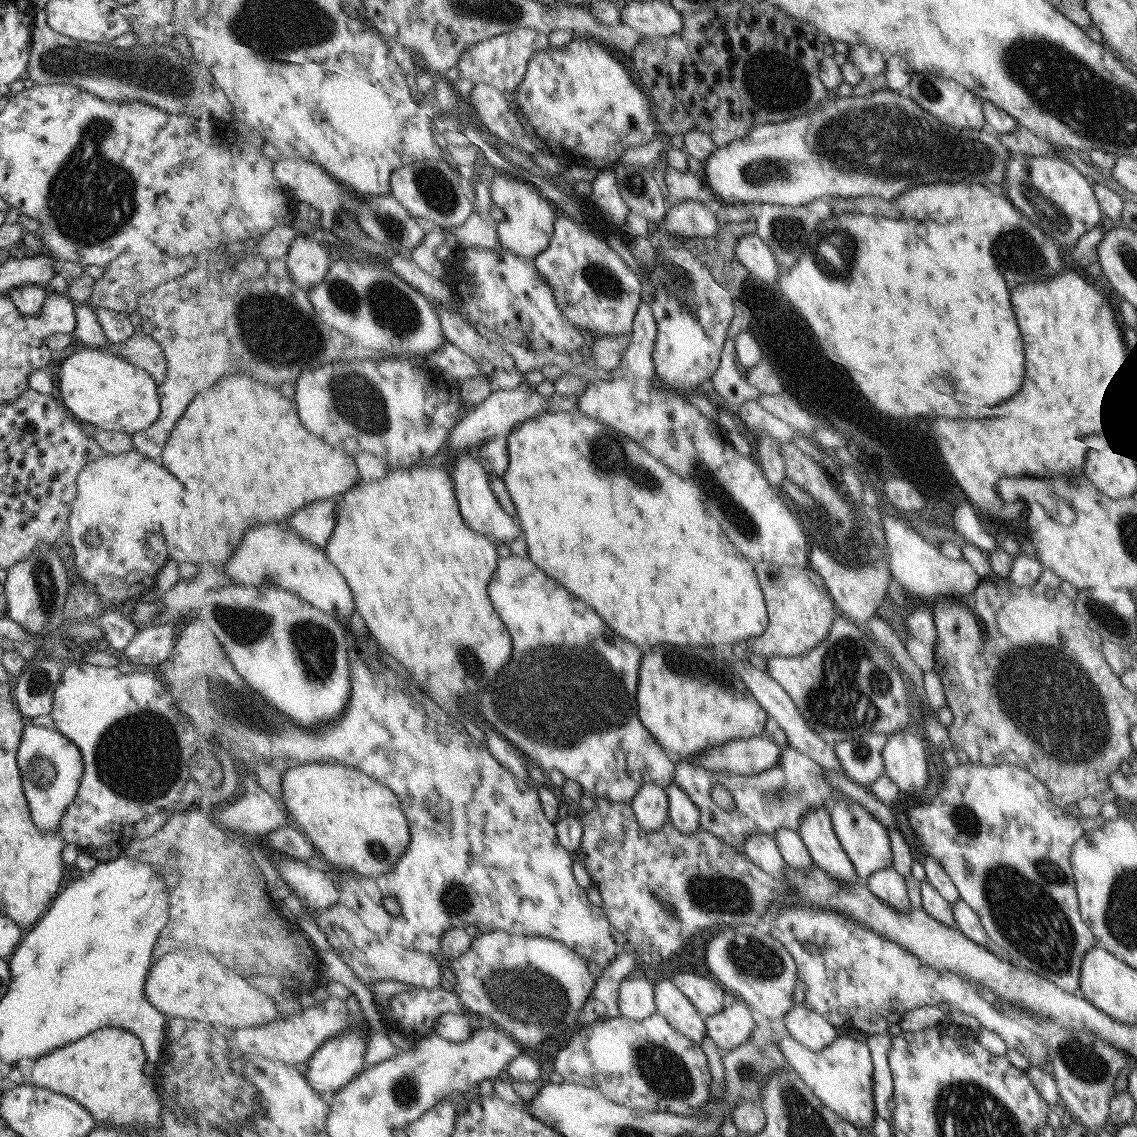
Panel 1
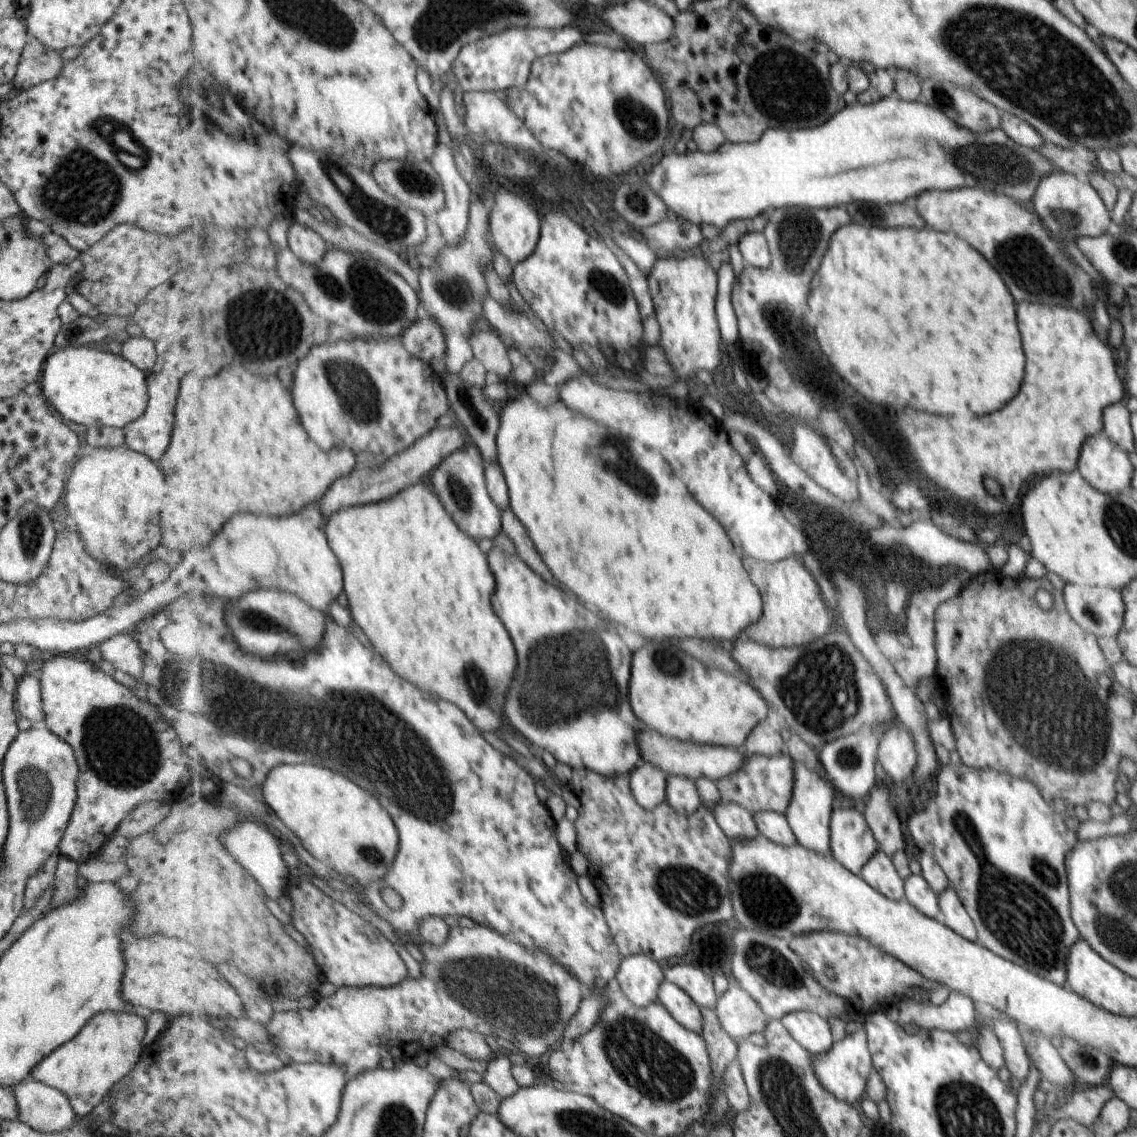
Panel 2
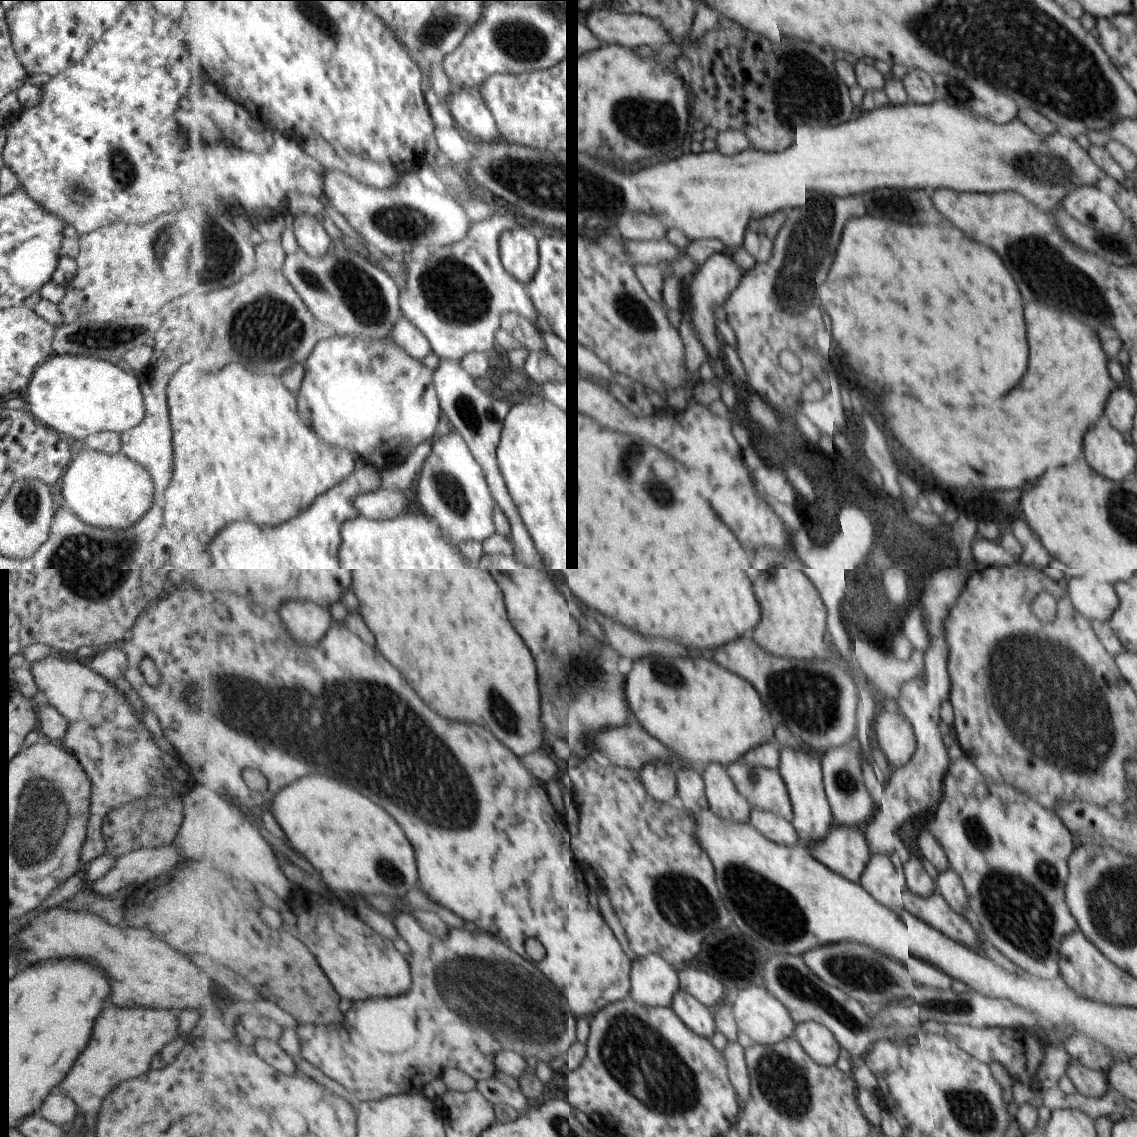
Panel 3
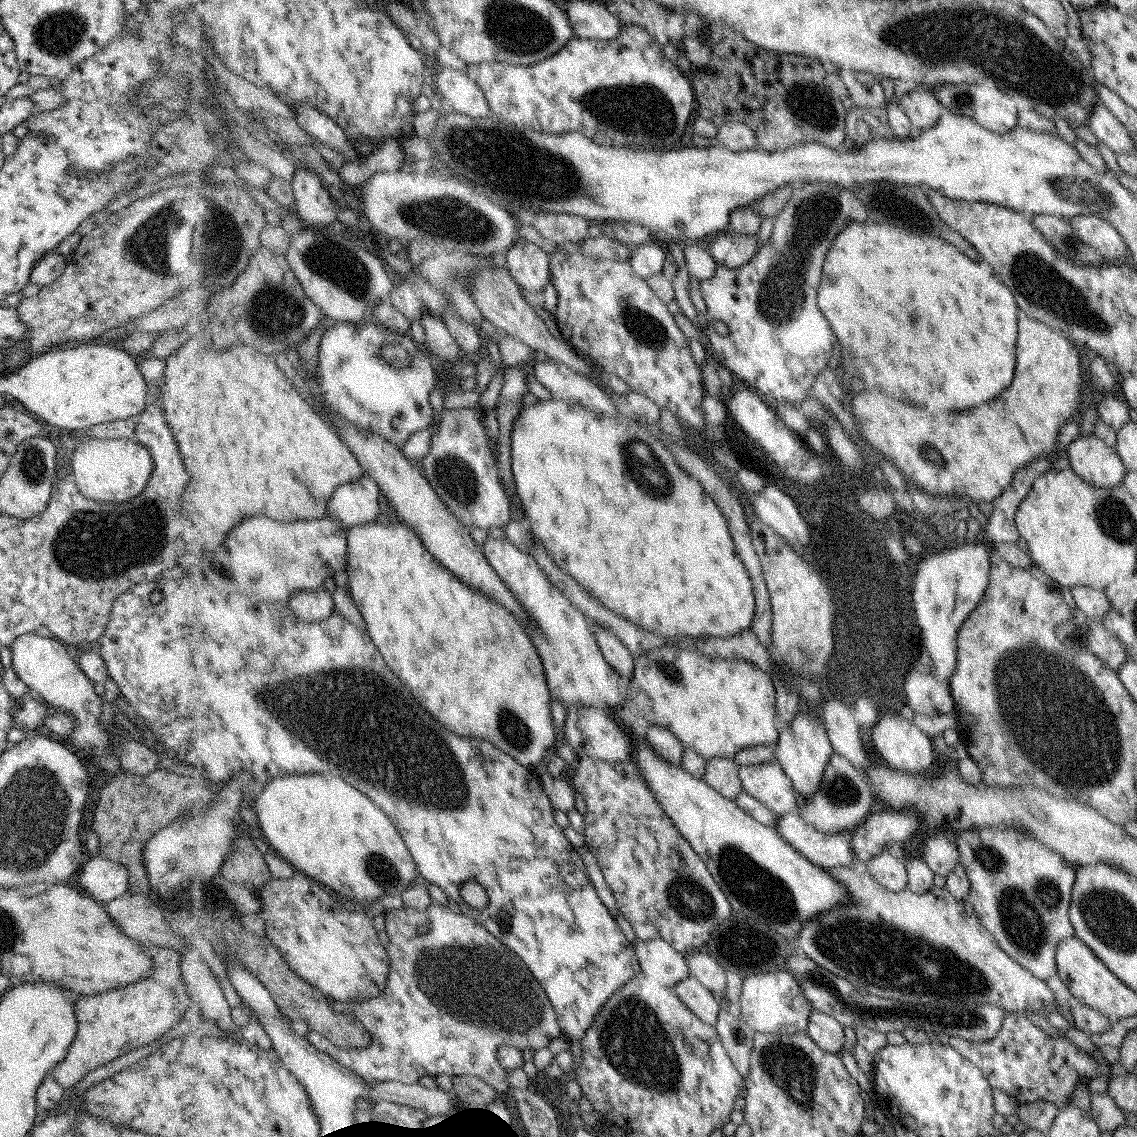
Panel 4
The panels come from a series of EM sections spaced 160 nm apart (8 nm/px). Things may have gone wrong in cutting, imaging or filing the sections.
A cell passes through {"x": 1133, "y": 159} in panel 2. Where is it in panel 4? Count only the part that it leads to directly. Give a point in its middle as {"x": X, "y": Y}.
{"x": 1105, "y": 128}

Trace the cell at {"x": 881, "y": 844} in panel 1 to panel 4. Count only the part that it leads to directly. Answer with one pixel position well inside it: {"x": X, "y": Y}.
{"x": 826, "y": 851}

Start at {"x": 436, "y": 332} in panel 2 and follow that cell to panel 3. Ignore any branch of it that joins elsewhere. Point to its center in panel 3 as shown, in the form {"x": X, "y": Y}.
{"x": 408, "y": 337}

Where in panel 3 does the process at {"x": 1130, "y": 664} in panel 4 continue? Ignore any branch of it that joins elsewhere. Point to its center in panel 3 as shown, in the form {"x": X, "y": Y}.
{"x": 1136, "y": 672}

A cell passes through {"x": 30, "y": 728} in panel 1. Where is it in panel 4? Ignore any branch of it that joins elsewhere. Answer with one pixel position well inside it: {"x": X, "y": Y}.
{"x": 22, "y": 828}

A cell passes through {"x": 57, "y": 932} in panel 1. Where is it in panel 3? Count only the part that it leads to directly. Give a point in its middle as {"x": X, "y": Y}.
{"x": 18, "y": 1044}

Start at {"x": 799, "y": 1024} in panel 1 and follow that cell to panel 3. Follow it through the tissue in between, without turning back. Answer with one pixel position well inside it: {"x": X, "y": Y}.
{"x": 821, "y": 1044}

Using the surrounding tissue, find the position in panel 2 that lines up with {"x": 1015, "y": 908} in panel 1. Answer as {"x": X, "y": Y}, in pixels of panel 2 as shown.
{"x": 1007, "y": 905}

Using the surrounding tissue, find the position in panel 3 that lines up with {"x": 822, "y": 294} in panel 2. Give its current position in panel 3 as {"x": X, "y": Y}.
{"x": 830, "y": 285}

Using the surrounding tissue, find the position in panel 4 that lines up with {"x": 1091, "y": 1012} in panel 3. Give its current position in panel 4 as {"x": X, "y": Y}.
{"x": 1092, "y": 1020}

